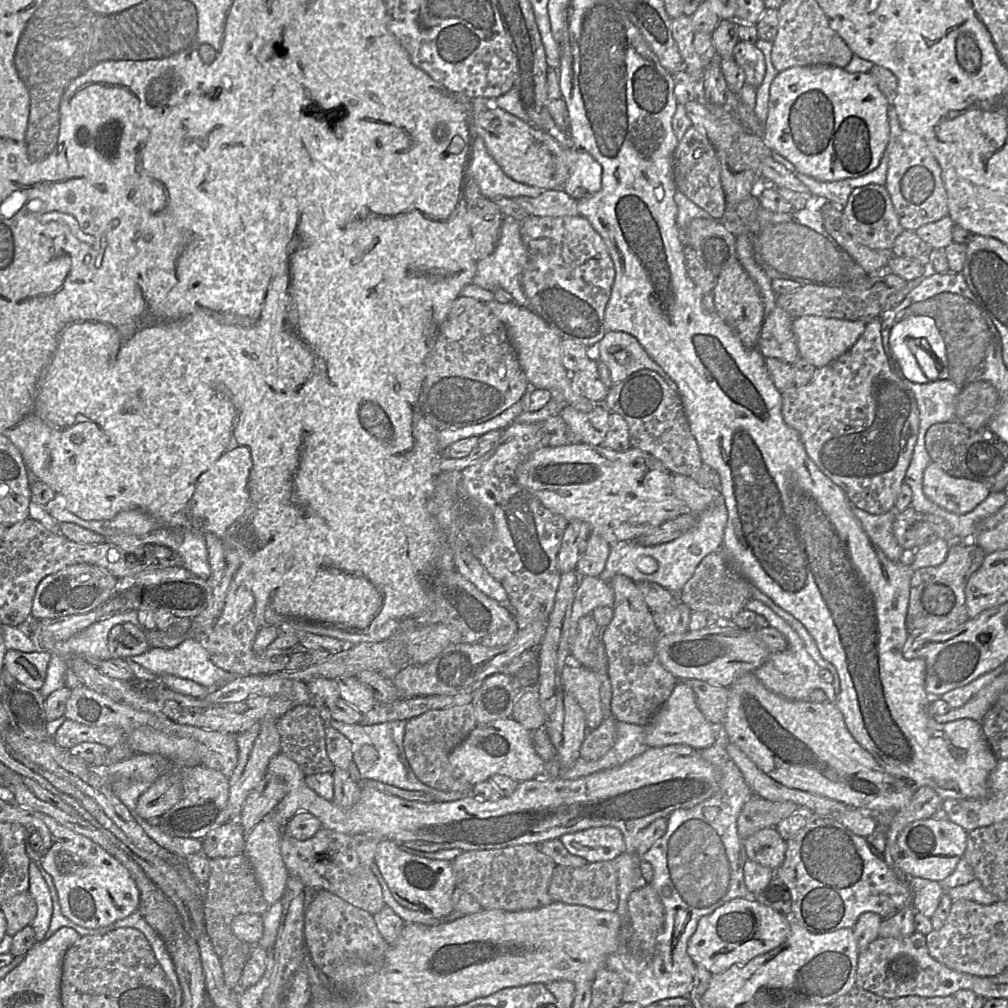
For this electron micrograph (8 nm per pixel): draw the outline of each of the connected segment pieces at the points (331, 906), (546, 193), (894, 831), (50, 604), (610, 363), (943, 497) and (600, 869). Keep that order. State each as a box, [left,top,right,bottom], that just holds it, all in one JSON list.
[[304,889,390,978],[512,189,577,217],[882,786,943,868],[30,564,118,618],[588,331,677,389],[923,462,990,514],[548,861,619,912]]

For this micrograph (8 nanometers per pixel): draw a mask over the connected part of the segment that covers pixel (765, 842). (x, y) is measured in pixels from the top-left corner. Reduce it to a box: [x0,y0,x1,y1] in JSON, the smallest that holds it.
[743,827,787,871]

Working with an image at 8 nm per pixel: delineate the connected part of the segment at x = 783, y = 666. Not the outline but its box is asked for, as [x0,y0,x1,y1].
[745,599,837,703]

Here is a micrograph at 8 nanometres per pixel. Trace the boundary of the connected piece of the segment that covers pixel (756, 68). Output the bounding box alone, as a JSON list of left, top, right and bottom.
[733,41,766,88]

